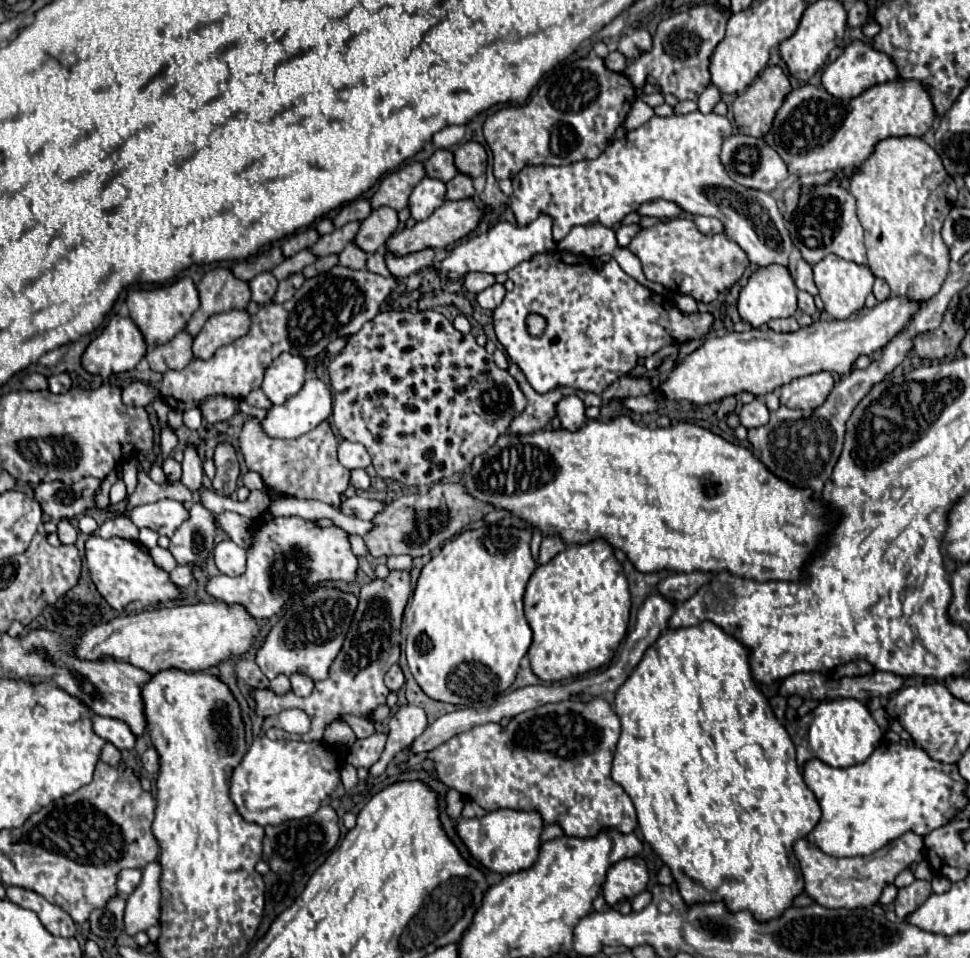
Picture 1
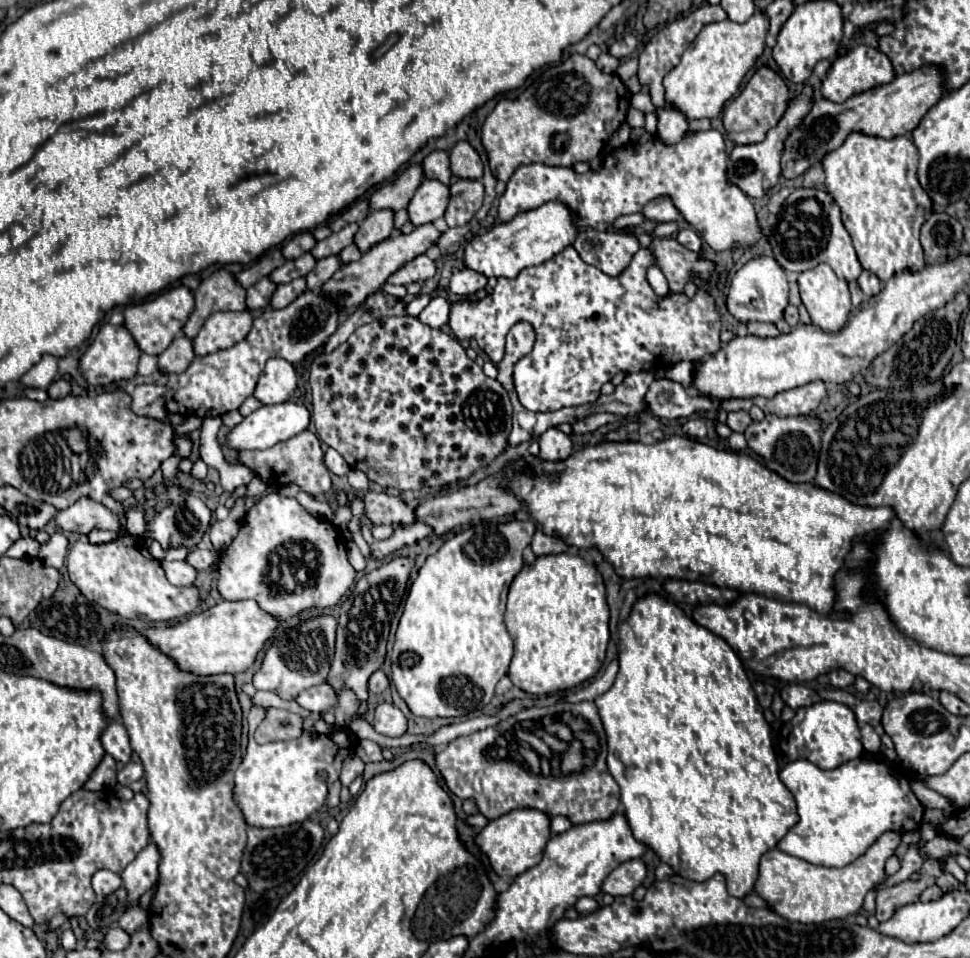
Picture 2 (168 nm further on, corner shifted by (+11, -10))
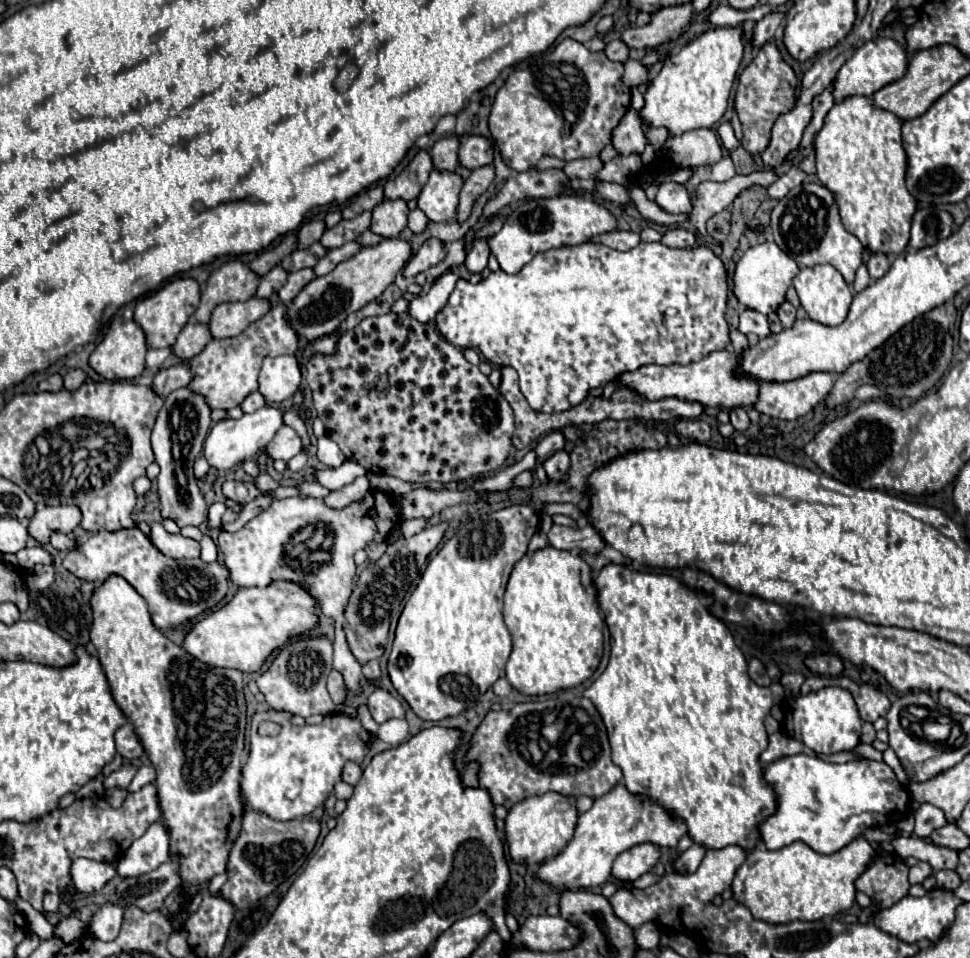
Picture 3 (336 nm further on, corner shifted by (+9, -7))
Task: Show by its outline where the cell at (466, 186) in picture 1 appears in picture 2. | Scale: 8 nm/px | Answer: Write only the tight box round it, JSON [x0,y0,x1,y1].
[445,179,483,227]

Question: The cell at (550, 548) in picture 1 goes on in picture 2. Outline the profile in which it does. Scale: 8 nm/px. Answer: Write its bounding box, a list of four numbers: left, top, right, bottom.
[531,529,569,557]

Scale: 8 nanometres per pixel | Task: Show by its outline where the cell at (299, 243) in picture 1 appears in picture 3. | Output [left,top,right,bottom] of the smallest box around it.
[297,220,325,250]

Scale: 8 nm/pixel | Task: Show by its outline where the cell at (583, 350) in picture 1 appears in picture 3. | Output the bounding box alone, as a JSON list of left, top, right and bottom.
[437,242,729,412]

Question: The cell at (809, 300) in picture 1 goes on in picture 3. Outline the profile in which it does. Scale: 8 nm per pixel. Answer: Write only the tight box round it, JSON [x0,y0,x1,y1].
[777,302,795,328]

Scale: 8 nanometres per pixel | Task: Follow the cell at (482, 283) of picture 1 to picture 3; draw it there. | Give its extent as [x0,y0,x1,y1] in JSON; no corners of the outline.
[465,240,489,274]

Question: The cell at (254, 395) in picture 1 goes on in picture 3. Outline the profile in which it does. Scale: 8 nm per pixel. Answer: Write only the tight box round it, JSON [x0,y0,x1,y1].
[241,392,265,412]

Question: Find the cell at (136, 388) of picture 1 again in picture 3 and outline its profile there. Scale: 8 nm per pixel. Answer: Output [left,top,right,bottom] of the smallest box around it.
[151,364,191,398]

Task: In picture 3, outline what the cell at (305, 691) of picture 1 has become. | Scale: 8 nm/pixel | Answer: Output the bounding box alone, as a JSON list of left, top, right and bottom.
[327,670,345,704]

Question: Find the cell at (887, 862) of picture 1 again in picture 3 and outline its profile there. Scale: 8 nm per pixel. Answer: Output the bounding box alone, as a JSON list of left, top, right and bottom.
[733,838,875,924]

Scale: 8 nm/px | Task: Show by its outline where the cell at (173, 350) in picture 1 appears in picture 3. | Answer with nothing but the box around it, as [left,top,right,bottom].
[173,320,211,360]

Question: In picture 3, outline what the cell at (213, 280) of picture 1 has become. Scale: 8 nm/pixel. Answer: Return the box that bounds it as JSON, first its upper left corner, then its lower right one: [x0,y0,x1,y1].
[195,260,259,324]

